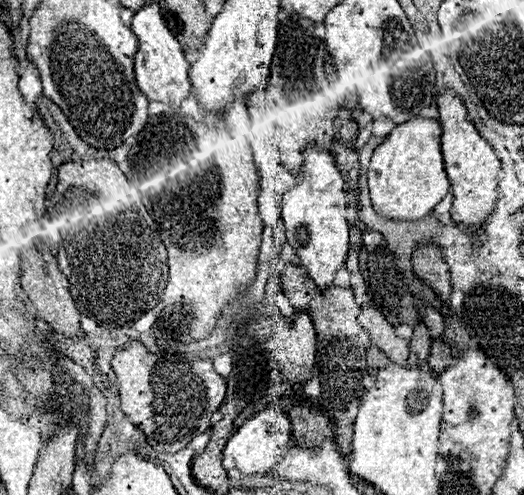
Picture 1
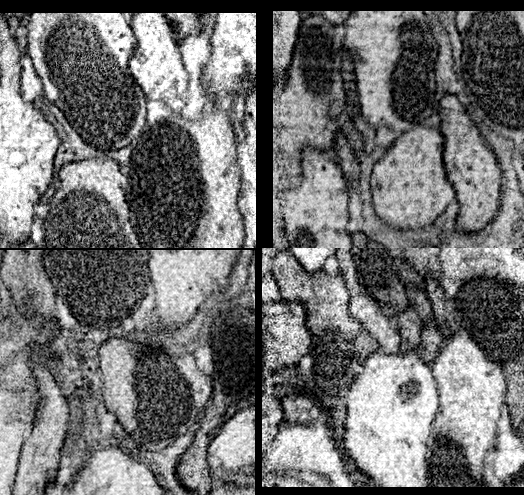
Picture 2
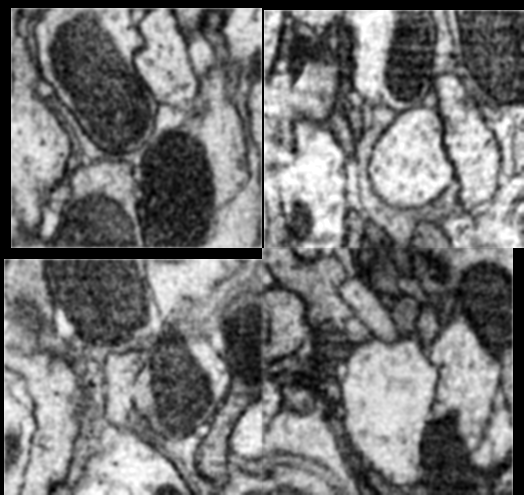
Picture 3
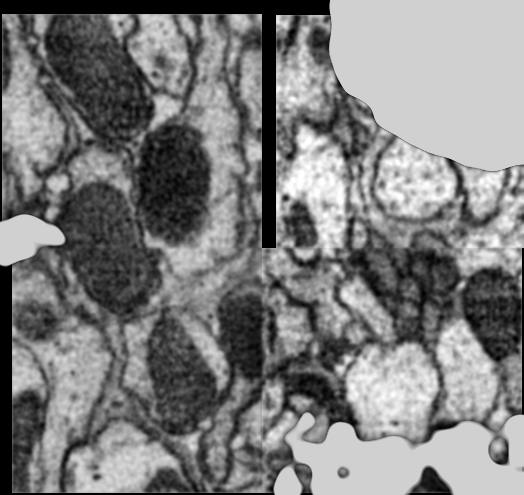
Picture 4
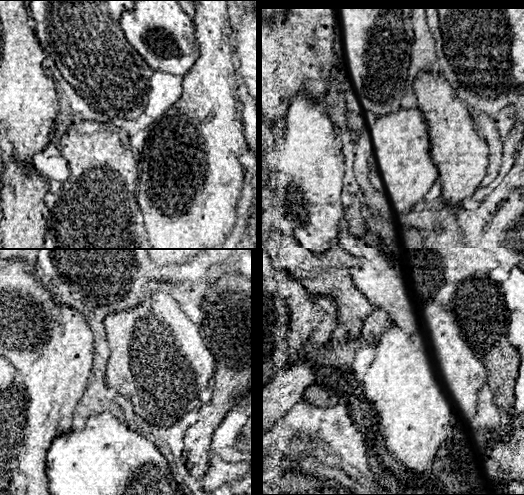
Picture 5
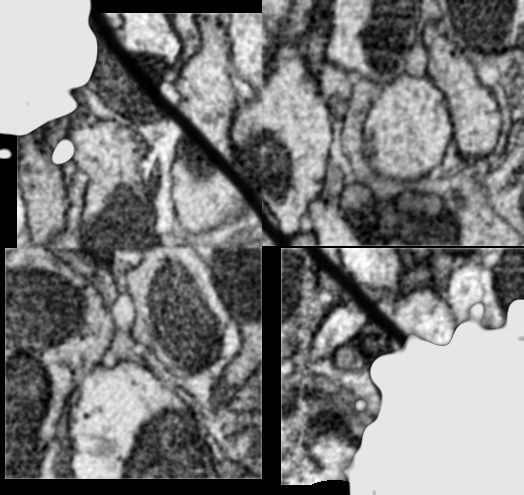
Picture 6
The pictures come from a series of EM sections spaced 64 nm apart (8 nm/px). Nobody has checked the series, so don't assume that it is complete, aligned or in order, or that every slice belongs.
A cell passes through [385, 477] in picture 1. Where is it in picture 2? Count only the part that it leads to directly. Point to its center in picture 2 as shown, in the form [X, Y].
[391, 408]

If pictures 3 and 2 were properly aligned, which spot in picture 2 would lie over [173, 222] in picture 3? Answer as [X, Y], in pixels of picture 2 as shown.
[162, 213]

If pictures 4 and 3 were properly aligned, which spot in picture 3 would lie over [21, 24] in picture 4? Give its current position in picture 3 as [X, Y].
[24, 32]

